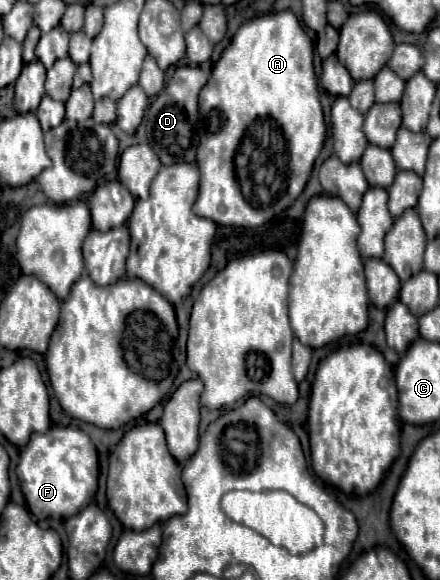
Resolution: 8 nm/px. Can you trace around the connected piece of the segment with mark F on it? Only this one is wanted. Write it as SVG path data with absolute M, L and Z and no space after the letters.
M52 426L48 432L32 436L30 444L22 448L16 474L32 514L70 518L92 500L98 488L98 454L82 430Z

